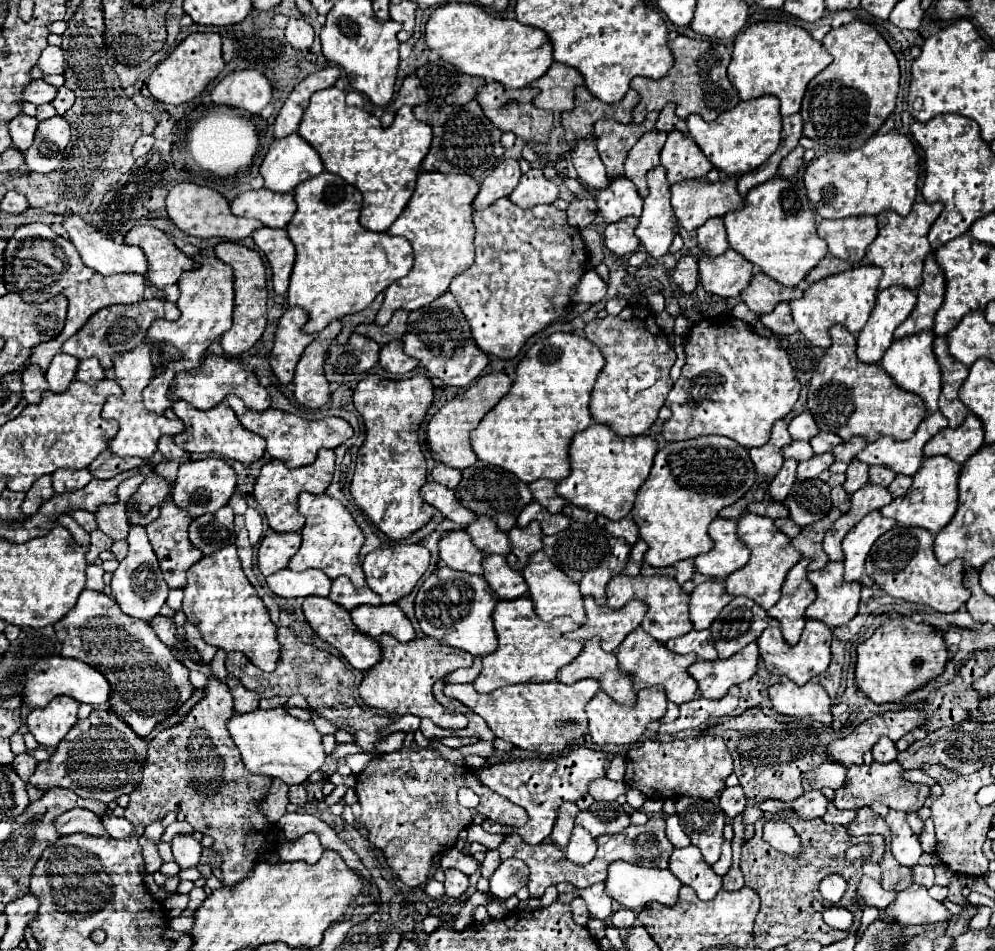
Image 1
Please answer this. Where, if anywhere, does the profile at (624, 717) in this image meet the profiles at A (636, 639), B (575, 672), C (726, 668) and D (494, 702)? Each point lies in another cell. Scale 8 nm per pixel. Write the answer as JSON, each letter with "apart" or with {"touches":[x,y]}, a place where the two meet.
{"A":{"touches":[653,686]},"B":{"touches":[619,702]},"C":"apart","D":{"touches":[586,713]}}

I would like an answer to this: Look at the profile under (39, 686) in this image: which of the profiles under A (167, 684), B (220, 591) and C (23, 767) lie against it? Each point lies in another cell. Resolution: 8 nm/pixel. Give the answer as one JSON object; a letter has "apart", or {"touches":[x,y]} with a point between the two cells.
{"A":{"touches":[95,669]},"B":"apart","C":"apart"}

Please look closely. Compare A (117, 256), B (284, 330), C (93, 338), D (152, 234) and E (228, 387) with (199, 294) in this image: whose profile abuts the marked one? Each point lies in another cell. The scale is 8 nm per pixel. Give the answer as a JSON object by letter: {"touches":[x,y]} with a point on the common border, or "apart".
{"A":"apart","B":"apart","C":{"touches":[165,320]},"D":{"touches":[189,270]},"E":{"touches":[186,370]}}

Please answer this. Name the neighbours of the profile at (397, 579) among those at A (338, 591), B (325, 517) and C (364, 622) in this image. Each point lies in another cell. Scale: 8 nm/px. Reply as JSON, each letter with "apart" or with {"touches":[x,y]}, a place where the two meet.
{"A":{"touches":[374,592]},"B":{"touches":[363,572]},"C":{"touches":[389,603]}}

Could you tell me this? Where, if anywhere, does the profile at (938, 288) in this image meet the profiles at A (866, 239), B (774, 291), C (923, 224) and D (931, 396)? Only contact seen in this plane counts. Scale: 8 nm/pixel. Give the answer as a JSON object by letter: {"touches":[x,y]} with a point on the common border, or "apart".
{"A":"apart","B":"apart","C":{"touches":[922,269]},"D":{"touches":[912,334]}}

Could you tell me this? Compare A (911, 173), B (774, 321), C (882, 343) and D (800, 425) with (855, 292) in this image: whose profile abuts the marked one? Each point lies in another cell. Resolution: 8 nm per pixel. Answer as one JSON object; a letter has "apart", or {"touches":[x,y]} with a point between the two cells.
{"A":"apart","B":{"touches":[792,316]},"C":{"touches":[870,312]},"D":"apart"}

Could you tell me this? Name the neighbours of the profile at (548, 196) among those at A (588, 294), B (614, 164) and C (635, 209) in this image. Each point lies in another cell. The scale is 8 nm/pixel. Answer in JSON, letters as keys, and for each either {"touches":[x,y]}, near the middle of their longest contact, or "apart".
{"A":"apart","B":"apart","C":"apart"}

